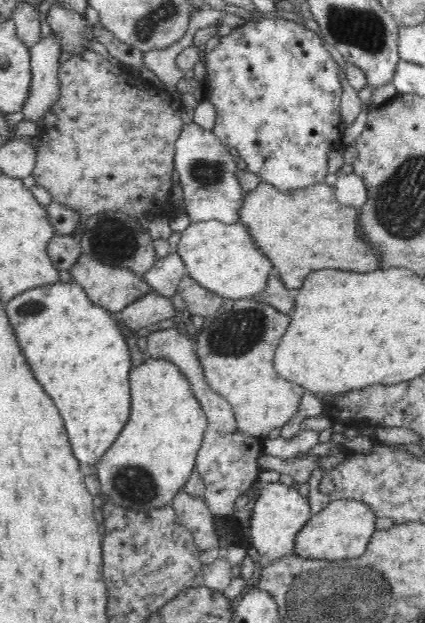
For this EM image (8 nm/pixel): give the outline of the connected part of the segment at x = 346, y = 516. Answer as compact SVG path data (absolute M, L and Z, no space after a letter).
M335 500L320 512L312 514L292 540L292 551L296 557L319 561L340 562L342 559L359 558L366 550L371 534L376 530L375 514L368 506L357 500Z

